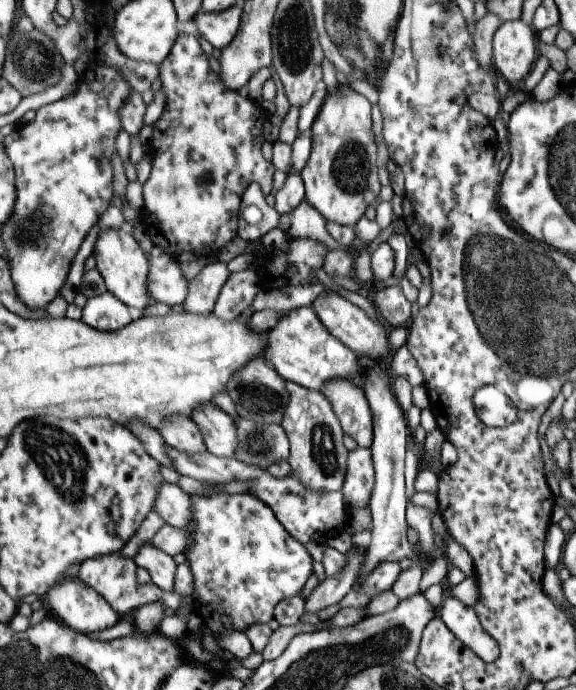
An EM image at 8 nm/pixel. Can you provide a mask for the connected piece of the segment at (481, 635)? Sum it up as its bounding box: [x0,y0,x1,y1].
[437,596,497,662]

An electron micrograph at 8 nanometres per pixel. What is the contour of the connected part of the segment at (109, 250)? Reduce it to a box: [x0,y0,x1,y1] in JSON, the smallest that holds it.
[90,228,153,312]

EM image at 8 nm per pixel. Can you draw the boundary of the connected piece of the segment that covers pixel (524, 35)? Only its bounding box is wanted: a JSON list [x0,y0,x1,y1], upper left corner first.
[492,20,535,86]

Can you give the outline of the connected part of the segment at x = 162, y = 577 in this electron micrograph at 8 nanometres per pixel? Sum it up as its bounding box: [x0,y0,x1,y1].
[132,541,175,591]

